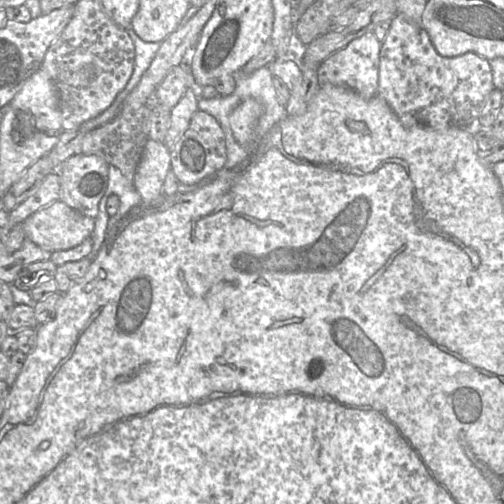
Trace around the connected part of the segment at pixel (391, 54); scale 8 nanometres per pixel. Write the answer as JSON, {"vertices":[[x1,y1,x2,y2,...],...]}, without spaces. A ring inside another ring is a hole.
{"vertices":[[397,13,382,41,377,95,383,98,405,126,422,125,429,128,472,127,490,92,494,89,491,64,488,59,467,52,454,57,438,54,428,33,406,15]]}

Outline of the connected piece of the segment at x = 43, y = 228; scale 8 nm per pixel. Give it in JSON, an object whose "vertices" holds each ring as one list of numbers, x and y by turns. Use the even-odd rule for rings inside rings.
{"vertices":[[57,200,19,225,26,238,44,250,55,252,74,248,89,238,95,220]]}

